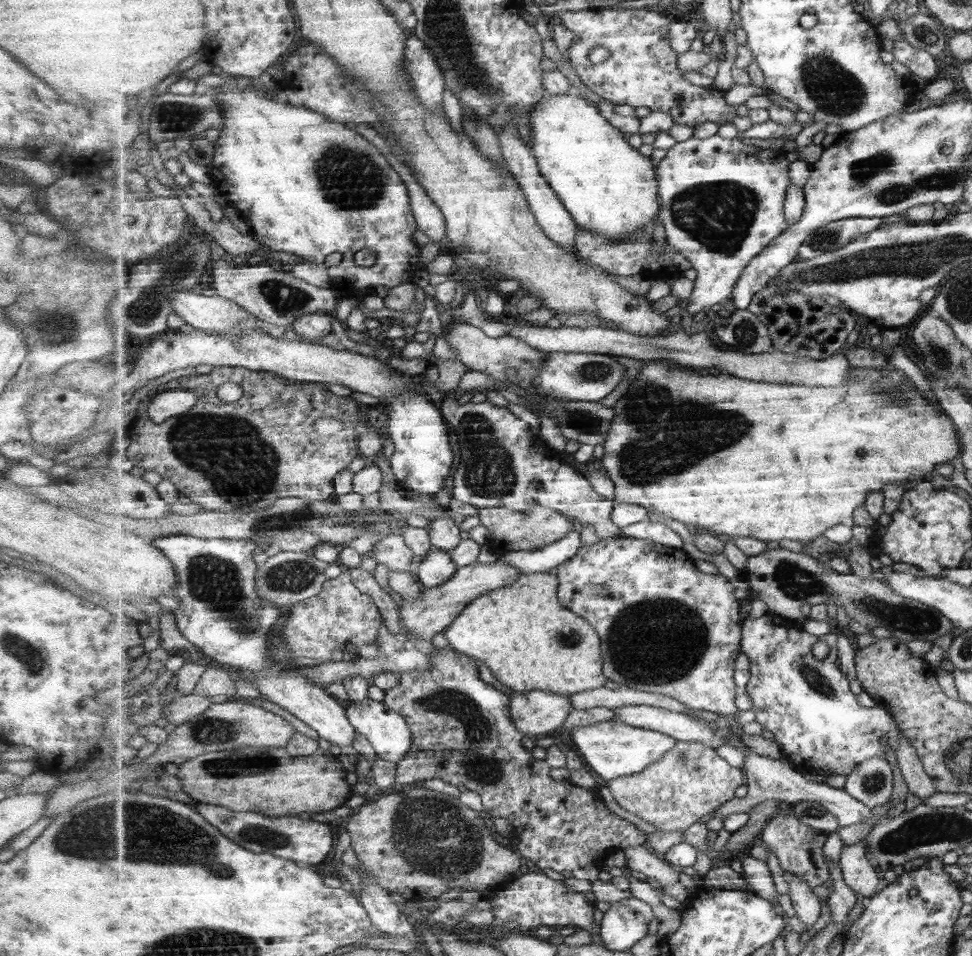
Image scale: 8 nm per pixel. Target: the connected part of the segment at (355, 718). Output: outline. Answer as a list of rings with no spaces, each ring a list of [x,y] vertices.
[[[367,698],[358,703],[353,702],[346,708],[346,711],[356,732],[363,734],[371,741],[381,759],[398,763],[411,751],[414,737],[407,719],[401,713],[390,709],[383,700],[378,702]]]

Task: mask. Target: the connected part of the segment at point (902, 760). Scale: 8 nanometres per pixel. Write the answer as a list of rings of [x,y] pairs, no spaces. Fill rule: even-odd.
[[[904,733],[899,736],[896,758],[908,790],[913,795],[922,800],[939,791],[933,782],[933,778],[927,774],[917,749],[913,747],[913,743]]]

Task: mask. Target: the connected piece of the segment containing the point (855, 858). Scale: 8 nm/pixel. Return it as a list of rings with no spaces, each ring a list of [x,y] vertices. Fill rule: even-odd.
[[[863,839],[859,843],[847,845],[839,857],[845,882],[865,900],[875,896],[875,890],[883,886],[883,879],[877,876],[879,871],[867,857],[867,850],[867,841]]]

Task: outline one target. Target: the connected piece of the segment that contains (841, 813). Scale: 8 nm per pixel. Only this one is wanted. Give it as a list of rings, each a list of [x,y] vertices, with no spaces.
[[[743,746],[747,758],[743,762],[743,770],[746,774],[747,794],[741,800],[733,800],[717,808],[712,817],[728,817],[730,814],[738,812],[749,812],[753,807],[768,800],[778,800],[796,805],[806,801],[817,802],[828,811],[833,813],[840,822],[840,826],[857,824],[869,817],[873,817],[873,810],[860,800],[853,798],[844,788],[834,788],[829,784],[818,783],[813,780],[809,782],[808,777],[803,771],[797,769],[789,760],[783,757],[779,759],[760,756],[748,746]]]

